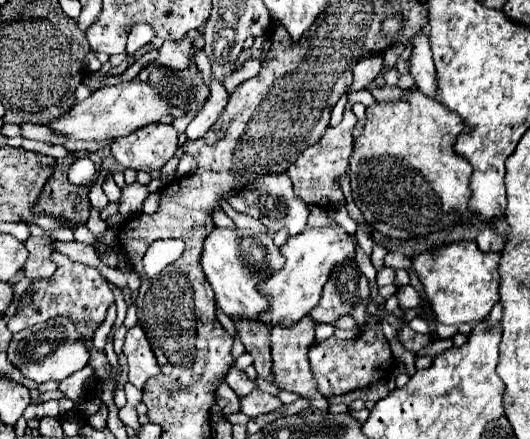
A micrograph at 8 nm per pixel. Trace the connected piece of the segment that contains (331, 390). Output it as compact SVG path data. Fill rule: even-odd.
M377 322L375 326L361 326L359 334L351 340L337 340L331 336L319 344L313 344L309 348L309 362L319 392L323 396L339 396L359 388L367 388L387 376L387 370L391 372L393 368L393 354L391 344L381 330L381 322Z

